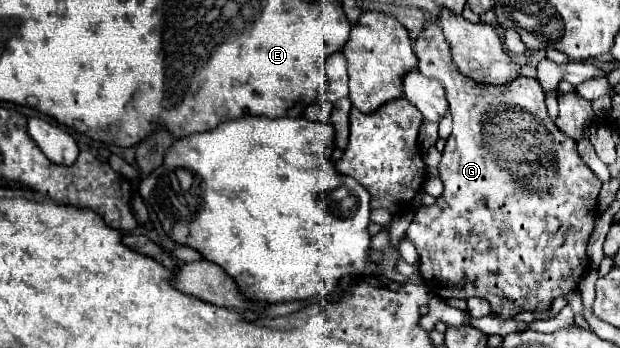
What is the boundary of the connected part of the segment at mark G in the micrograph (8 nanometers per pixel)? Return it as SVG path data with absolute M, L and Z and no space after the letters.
M426 22L424 32L420 34L420 38L414 42L414 52L418 56L418 70L424 76L432 76L438 78L444 88L446 88L446 98L450 104L450 112L454 116L454 130L450 134L450 138L446 140L446 148L442 154L442 160L438 164L438 176L444 184L444 194L436 198L436 202L432 206L418 206L414 210L414 218L406 230L406 238L410 238L410 242L416 246L418 254L420 254L420 264L424 266L426 262L436 262L436 268L426 274L430 286L434 288L442 288L448 290L450 296L454 298L484 298L490 302L492 312L498 314L504 320L516 318L520 312L534 312L534 314L548 314L552 310L552 302L560 296L566 296L568 292L576 290L578 282L582 280L582 274L586 274L586 242L590 238L590 232L594 228L594 220L596 220L596 198L600 192L600 178L586 166L586 162L580 158L578 150L576 150L576 142L572 142L572 138L568 138L566 134L560 134L560 130L556 128L554 120L548 114L548 108L544 104L544 90L542 86L534 80L534 78L516 78L508 84L502 86L492 86L492 84L478 84L472 78L462 76L456 66L452 66L452 58L450 58L450 46L442 36L442 30L434 24L434 22Z

